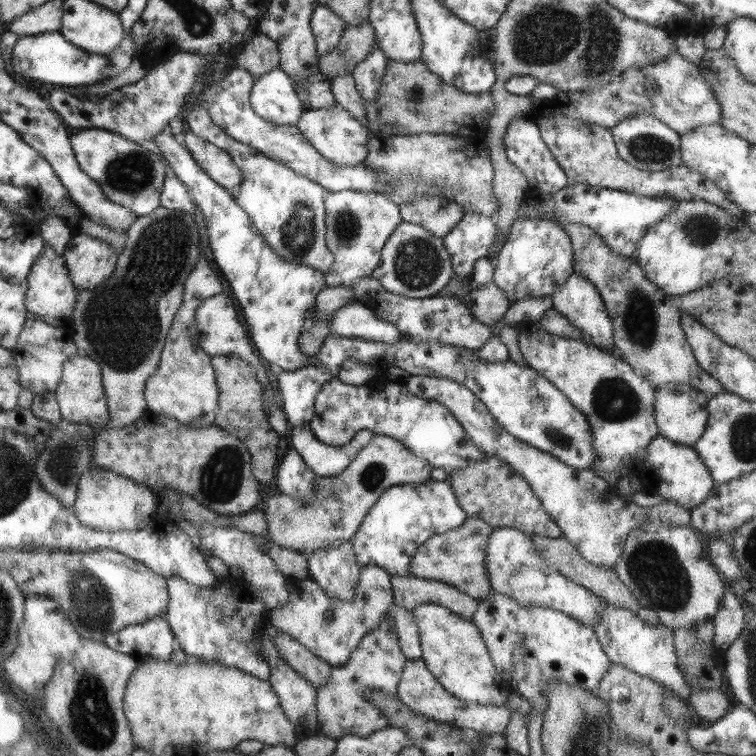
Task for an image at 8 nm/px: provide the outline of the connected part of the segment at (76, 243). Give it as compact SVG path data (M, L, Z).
M85 234L74 235L63 258L77 291L90 291L112 276L119 254L108 243Z

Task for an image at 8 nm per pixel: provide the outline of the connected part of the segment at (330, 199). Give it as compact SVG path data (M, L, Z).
M344 190L342 192L326 192L325 207L326 246L335 258L332 267L328 269L328 272L323 273L326 287L352 287L359 278L370 277L380 265L381 251L392 232L403 222L399 206L382 192Z

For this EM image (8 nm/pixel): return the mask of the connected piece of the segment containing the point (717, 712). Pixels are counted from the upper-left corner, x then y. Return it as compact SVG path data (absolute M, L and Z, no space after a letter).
M692 689L685 699L700 718L712 723L730 712L730 700L720 690Z

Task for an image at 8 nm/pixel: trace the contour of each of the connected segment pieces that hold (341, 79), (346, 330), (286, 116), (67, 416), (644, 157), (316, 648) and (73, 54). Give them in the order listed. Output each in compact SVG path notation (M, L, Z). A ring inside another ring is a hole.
M353 75L336 76L336 78L330 80L330 84L337 104L351 112L367 128L364 100L356 90Z
M357 301L344 308L339 308L333 314L329 325L332 333L343 337L374 340L388 344L398 342L402 335L394 324L380 320L372 310Z
M278 66L254 81L249 101L260 118L278 125L295 125L305 111L293 78Z
M80 351L64 360L62 377L55 391L64 420L70 423L90 423L103 427L109 423L107 396L100 367L98 362Z
M650 113L635 114L622 119L610 132L620 158L638 170L655 173L681 163L681 135Z
M374 565L361 567L359 583L352 602L328 598L326 593L312 579L293 580L289 601L282 608L275 608L268 618L280 630L291 634L315 657L325 660L331 667L344 666L353 650L366 634L372 632L384 619L386 609L394 602L391 574ZM333 608L332 620L326 619L326 612Z
M60 31L20 36L12 47L12 72L14 76L25 76L44 84L60 86L90 86L104 81L100 70L110 65L110 56L90 54L71 42Z

